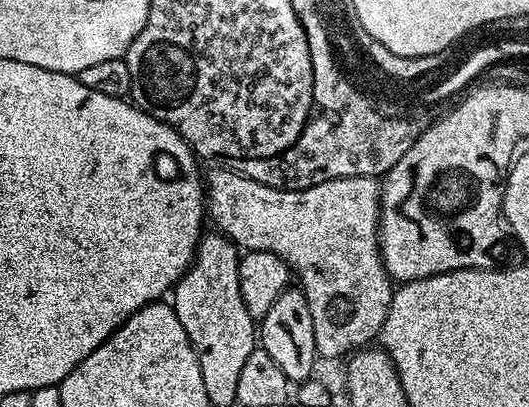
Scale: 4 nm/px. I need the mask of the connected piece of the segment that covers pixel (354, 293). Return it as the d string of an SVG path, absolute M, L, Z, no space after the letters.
M221 164L210 169L214 170L204 174L209 221L214 221L218 225L215 227L243 251L270 250L285 260L306 293L317 357L345 359L355 350L369 347L373 343L370 341L381 335L395 291L378 249L379 179L337 178L303 190L281 190L260 184Z

